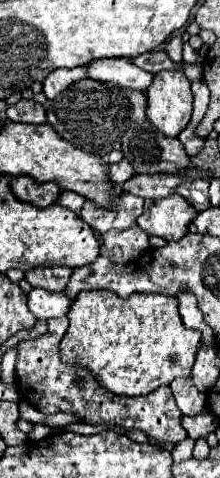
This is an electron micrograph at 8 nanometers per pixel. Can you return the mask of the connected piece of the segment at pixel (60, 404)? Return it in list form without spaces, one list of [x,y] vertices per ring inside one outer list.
[[[68,317],[48,319],[48,331],[32,341],[22,341],[18,345],[16,375],[20,387],[20,399],[42,411],[44,415],[54,413],[76,413],[86,423],[92,425],[120,425],[126,429],[140,429],[160,443],[178,443],[186,439],[186,431],[180,425],[182,411],[178,411],[170,387],[158,387],[144,397],[118,397],[110,395],[96,379],[86,371],[86,367],[74,367],[60,361],[60,339],[68,329]]]

